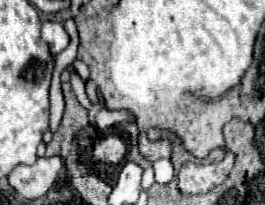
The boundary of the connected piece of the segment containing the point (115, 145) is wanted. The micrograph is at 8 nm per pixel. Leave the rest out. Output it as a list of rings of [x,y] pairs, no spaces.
[[[108,135],[108,137],[100,139],[92,151],[92,157],[102,163],[120,163],[120,159],[124,155],[126,155],[126,145],[116,135]]]

